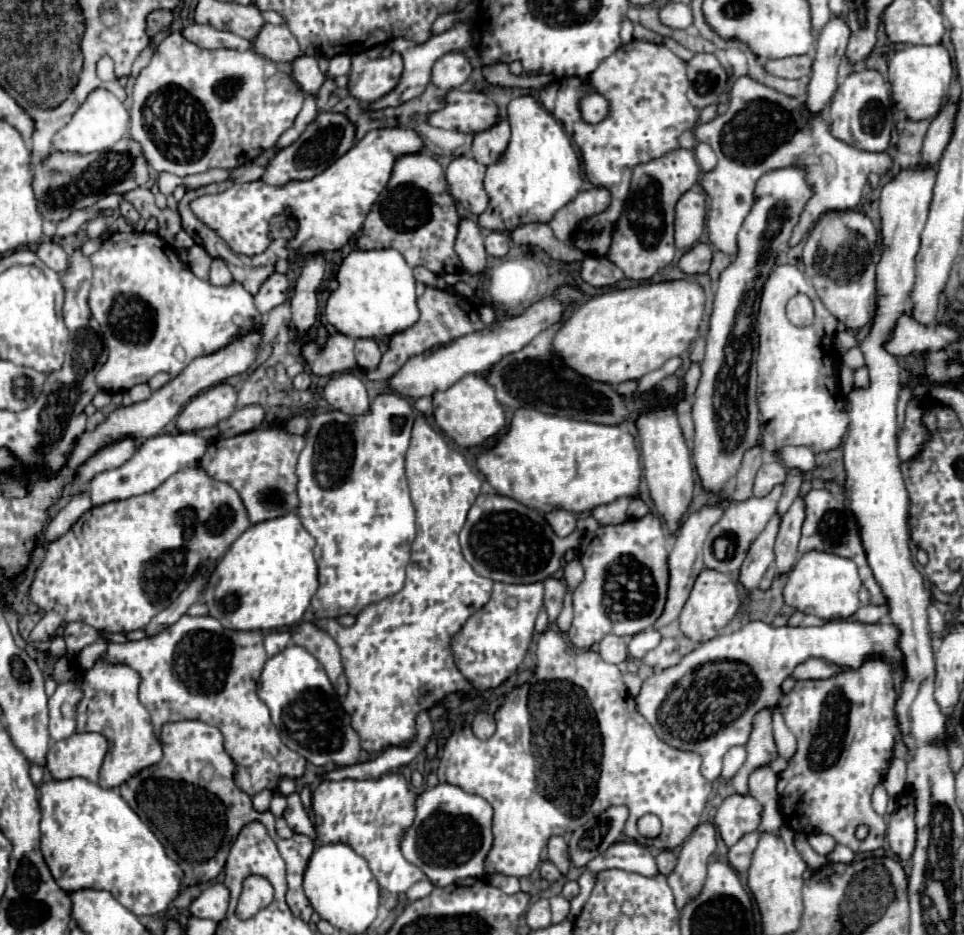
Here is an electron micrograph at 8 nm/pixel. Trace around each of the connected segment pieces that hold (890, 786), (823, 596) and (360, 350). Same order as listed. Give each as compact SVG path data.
M894 758L890 762L890 768L888 768L888 774L884 776L882 780L886 792L890 798L898 798L904 794L906 790L906 760L898 760Z
M810 550L802 554L798 564L790 570L788 582L784 586L784 602L794 610L818 618L826 618L826 620L848 618L860 608L860 600L858 600L860 586L862 580L858 576L858 566L850 558L842 558L830 552Z
M358 338L356 340L356 360L358 366L366 368L366 370L374 370L380 362L380 346L374 338Z

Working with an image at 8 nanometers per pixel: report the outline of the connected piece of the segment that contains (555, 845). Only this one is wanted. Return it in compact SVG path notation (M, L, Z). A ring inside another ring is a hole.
M560 836L550 838L550 842L548 842L548 858L550 858L550 862L552 862L562 874L566 874L566 872L570 870L572 862L570 862L568 844L566 844L564 838L560 838Z

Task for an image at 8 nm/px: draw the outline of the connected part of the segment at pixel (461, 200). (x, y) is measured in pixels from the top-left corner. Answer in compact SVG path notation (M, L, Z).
M458 156L458 158L454 158L454 160L448 164L448 168L446 168L446 180L448 180L448 188L450 188L452 198L454 198L458 204L462 204L468 212L472 212L472 214L476 214L476 216L482 214L482 212L486 210L486 206L488 206L488 194L486 194L484 184L482 184L484 172L486 172L486 166L480 164L480 162L476 162L474 158L468 158L468 156Z

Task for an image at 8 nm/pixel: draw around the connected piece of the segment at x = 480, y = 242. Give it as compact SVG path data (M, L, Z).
M460 218L456 236L456 254L468 274L480 274L486 268L486 250L480 226L470 218Z

